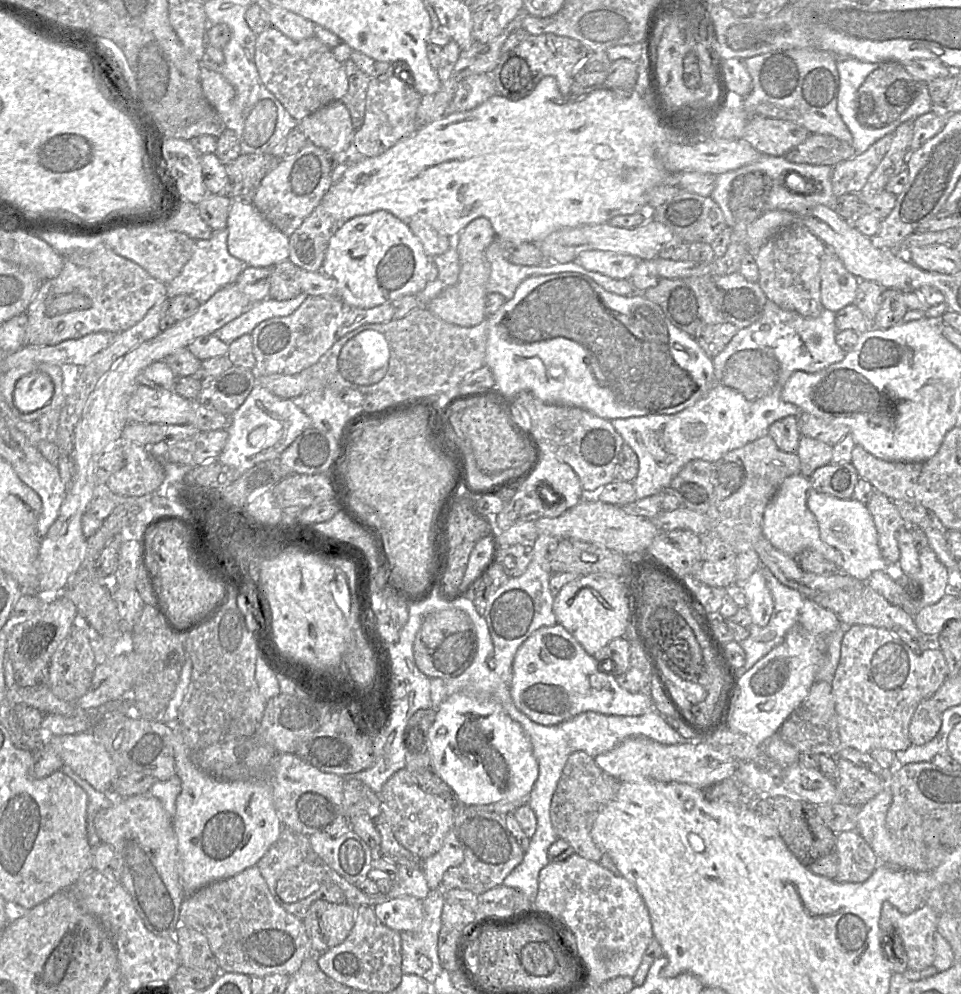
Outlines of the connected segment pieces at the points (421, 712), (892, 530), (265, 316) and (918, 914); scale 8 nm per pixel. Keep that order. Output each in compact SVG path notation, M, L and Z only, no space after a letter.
M436 708L419 709L408 720L403 734L405 769L416 778L424 792L449 802L457 812L458 808L464 806L432 767L428 731L435 715Z
M878 492L866 507L877 530L880 553L891 568L896 567L900 558L898 533L907 526L894 502Z
M302 292L290 300L277 301L268 297L261 302L253 303L242 315L230 321L213 334L223 342L230 344L237 338L250 334L258 324L265 320L291 315L308 296Z
M884 902L879 919L879 926L883 937L897 935L903 945L907 956L908 968L912 970L922 970L932 966L935 958L933 935L937 929L938 915L930 906L923 904L910 914L900 913L890 903Z

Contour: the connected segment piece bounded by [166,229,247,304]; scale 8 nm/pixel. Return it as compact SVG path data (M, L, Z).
M223 229L214 232L209 239L195 241L190 259L184 265L179 275L166 284L167 299L186 294L194 297L202 304L221 288L236 283L238 276L247 265L228 252L227 236L227 230Z

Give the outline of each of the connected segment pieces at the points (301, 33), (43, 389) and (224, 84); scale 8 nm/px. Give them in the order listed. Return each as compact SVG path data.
M271 4L265 11L269 16L271 27L293 40L300 41L315 36L315 23L305 17L274 4Z
M29 373L17 381L13 399L18 410L30 413L55 399L55 385L46 375Z
M201 68L202 92L216 111L227 111L235 97L233 86L219 73Z

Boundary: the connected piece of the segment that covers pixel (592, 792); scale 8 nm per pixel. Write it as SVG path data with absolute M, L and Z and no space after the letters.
M582 751L574 752L563 768L550 806L550 819L558 838L569 843L574 854L596 862L613 873L618 873L617 868L606 851L592 838L591 828L601 809L616 797L620 786L621 782L596 764L595 757Z

